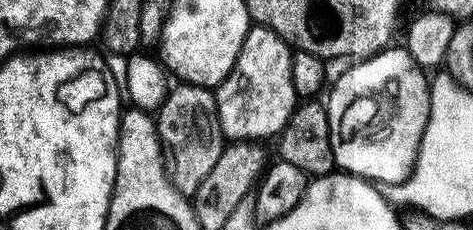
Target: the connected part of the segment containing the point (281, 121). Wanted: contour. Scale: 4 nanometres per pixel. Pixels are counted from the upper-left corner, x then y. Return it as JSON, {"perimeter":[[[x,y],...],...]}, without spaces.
{"perimeter":[[[249,27],[246,38],[242,42],[242,50],[232,67],[232,73],[215,89],[218,118],[225,137],[229,141],[251,140],[260,142],[265,139],[263,136],[279,137],[298,103],[294,82],[290,78],[292,54],[293,49],[290,45],[272,28]]]}

